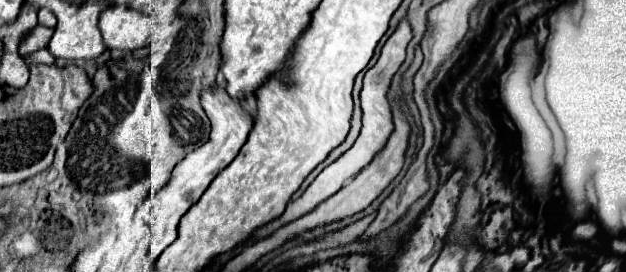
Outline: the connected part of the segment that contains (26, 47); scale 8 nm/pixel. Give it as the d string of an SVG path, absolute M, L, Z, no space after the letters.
M37 26L37 28L23 40L19 52L21 52L23 56L29 56L29 54L33 54L33 52L37 52L37 50L41 50L41 48L47 48L47 44L49 44L53 32L55 32L53 28Z

